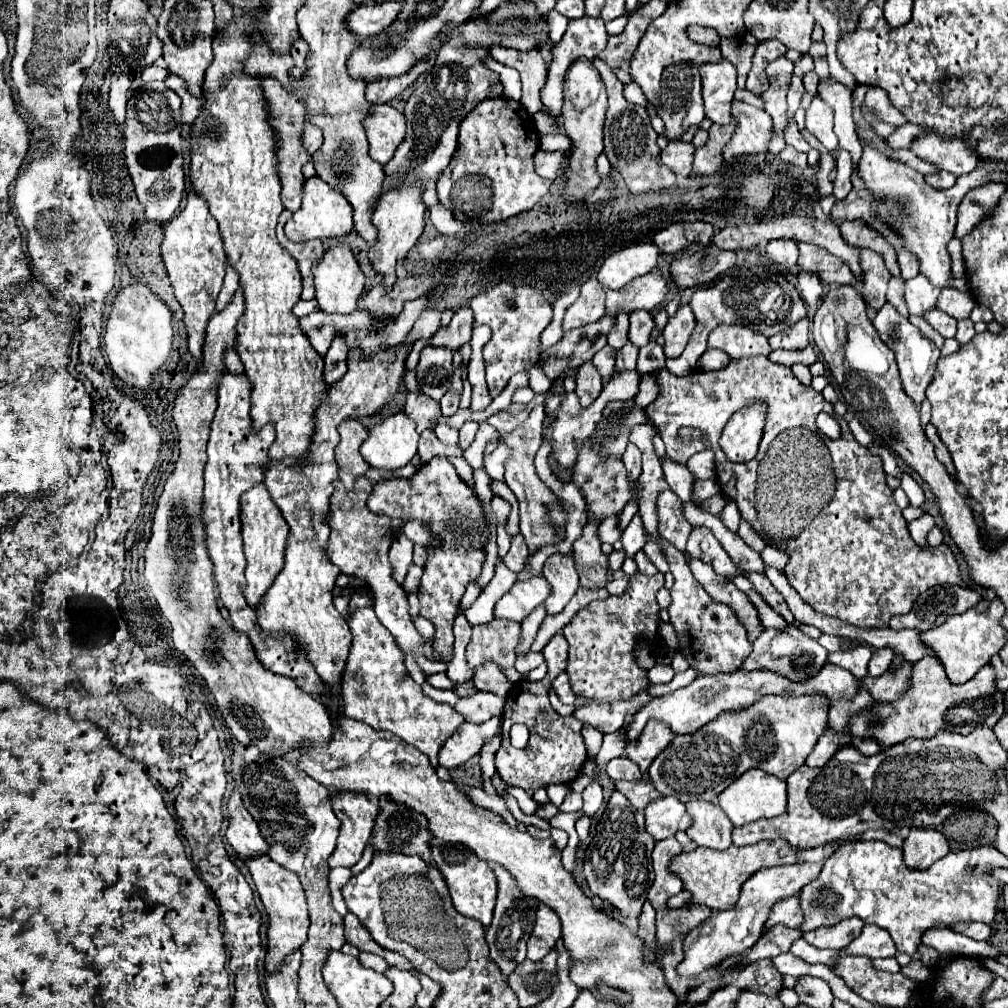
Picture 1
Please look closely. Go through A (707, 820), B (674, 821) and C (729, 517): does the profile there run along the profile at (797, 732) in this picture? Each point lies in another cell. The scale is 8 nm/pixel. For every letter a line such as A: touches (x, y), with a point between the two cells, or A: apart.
A: touches (701, 799)
B: touches (675, 797)
C: apart

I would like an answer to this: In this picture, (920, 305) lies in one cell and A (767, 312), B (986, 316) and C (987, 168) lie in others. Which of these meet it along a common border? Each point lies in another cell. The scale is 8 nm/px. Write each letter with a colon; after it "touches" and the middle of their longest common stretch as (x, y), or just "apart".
A: apart
B: apart
C: touches (930, 281)

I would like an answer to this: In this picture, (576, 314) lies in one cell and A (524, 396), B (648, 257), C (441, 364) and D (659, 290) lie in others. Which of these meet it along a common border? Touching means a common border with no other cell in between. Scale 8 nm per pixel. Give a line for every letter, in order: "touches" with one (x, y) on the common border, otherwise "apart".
A: apart
B: touches (599, 282)
C: apart
D: touches (604, 300)

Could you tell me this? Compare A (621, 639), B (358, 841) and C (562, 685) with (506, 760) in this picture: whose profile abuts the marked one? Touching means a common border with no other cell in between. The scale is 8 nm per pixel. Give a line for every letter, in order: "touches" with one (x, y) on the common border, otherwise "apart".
A: touches (567, 650)
B: apart
C: touches (557, 676)

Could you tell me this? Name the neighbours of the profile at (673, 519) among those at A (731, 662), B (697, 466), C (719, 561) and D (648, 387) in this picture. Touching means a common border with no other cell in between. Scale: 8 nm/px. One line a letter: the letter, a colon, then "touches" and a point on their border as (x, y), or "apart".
A: touches (670, 543)
B: apart
C: touches (687, 539)
D: apart

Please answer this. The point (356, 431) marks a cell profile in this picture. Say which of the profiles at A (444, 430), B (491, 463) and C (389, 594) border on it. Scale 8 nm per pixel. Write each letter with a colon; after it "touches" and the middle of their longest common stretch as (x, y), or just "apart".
A: apart
B: apart
C: touches (353, 484)

